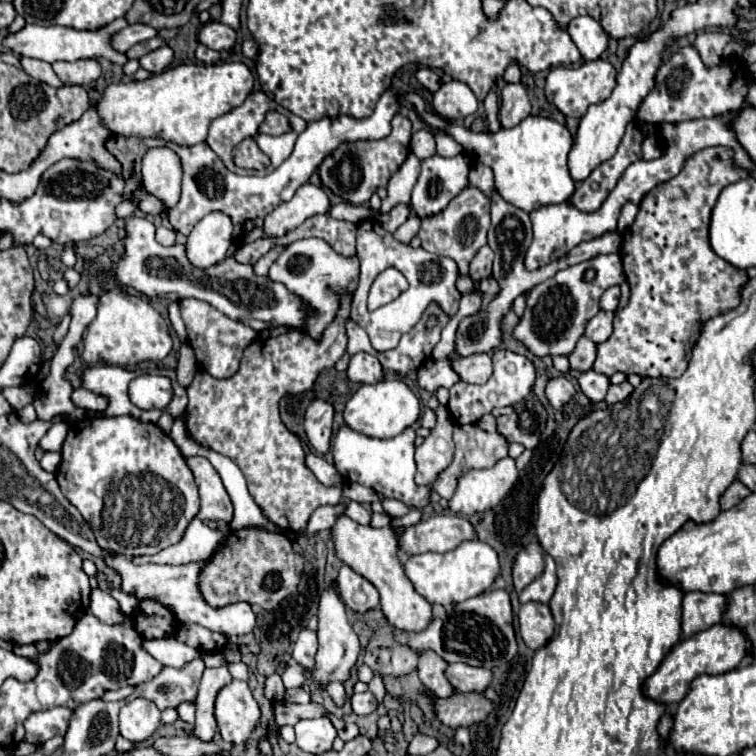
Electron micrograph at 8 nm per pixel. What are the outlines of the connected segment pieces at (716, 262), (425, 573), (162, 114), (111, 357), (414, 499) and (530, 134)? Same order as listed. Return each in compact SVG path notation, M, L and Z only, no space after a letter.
M719 145L719 147L707 147L707 149L703 149L703 151L693 153L689 159L685 159L685 165L683 165L683 169L679 171L679 175L675 175L673 179L657 185L655 189L651 189L651 191L641 199L641 203L639 203L639 213L637 213L633 225L627 227L625 233L621 233L621 249L619 249L619 257L621 257L621 263L623 263L623 275L625 275L625 279L627 279L627 283L629 283L629 289L631 289L629 303L627 303L627 307L623 307L623 309L645 309L645 349L639 349L639 351L643 351L643 355L639 353L637 359L635 359L635 353L631 355L633 359L631 359L631 365L629 365L629 373L639 373L641 377L679 377L679 375L687 369L687 363L689 363L689 361L685 361L685 333L689 333L689 329L693 329L693 325L685 325L685 317L705 317L705 319L709 319L709 317L721 315L721 313L729 311L733 305L737 305L737 301L739 301L737 293L739 293L741 285L747 281L747 275L745 275L745 271L729 265L727 261L723 261L721 257L717 257L717 255L713 253L713 249L711 249L711 245L709 245L709 219L711 219L711 209L713 209L713 205L715 205L721 189L723 189L725 185L737 183L737 181L747 179L747 177L749 177L749 171L743 169L743 167L739 167L739 165L735 165L735 161L733 161L733 149L723 147L723 145Z
M479 539L463 541L459 547L447 553L421 553L411 555L403 565L407 579L413 583L415 591L423 595L431 605L449 605L449 601L459 603L489 589L499 575L497 553Z
M243 63L177 65L145 81L111 83L93 107L113 135L159 137L181 147L191 147L205 141L213 119L241 105L251 91L253 75Z
M109 291L101 295L97 315L89 323L83 343L81 359L87 365L109 363L121 367L133 367L141 361L159 361L167 357L173 347L165 319L147 301L125 291Z
M341 427L333 437L333 465L341 473L345 483L359 483L371 487L385 499L399 499L407 507L423 509L429 505L431 487L415 483L415 429L407 427L403 433L391 439L371 439L349 427Z
M431 115L429 125L443 129L465 149L467 155L471 155L479 163L489 165L495 173L495 189L499 191L499 195L507 203L527 213L545 205L565 203L573 195L575 181L571 179L567 167L567 155L573 147L573 137L565 125L553 119L529 115L517 127L499 129L499 133L495 135L489 135L487 131L473 133L461 123L447 121L439 115Z

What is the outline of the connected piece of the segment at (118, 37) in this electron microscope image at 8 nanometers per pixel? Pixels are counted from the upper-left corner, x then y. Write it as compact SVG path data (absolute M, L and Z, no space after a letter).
M127 25L125 29L121 29L119 33L115 33L111 37L111 47L119 53L125 53L129 47L147 41L151 37L155 37L157 31L149 29L149 25Z

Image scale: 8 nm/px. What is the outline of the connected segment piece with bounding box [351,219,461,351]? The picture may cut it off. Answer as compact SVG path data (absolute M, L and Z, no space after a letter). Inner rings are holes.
M365 219L359 223L357 257L359 257L360 262L359 287L353 293L351 319L355 323L359 323L361 327L365 327L367 333L373 333L373 341L379 341L379 345L375 345L377 351L389 351L389 349L397 347L401 335L407 333L421 319L425 307L431 301L437 301L449 315L457 313L461 293L455 287L459 271L457 271L457 263L453 259L429 253L421 247L413 249L411 245L395 241L395 237L389 231L385 231L377 219ZM387 267L399 269L407 277L409 289L403 291L403 295L399 295L397 299L393 299L389 303L389 311L387 311L387 307L381 307L377 311L369 311L367 309L367 291L369 291L373 279Z

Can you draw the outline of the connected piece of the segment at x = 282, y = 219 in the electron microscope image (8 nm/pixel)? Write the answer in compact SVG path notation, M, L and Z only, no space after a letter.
M305 183L297 189L291 201L279 205L263 219L263 233L265 237L283 237L285 233L297 229L305 219L327 213L329 199L321 187Z

